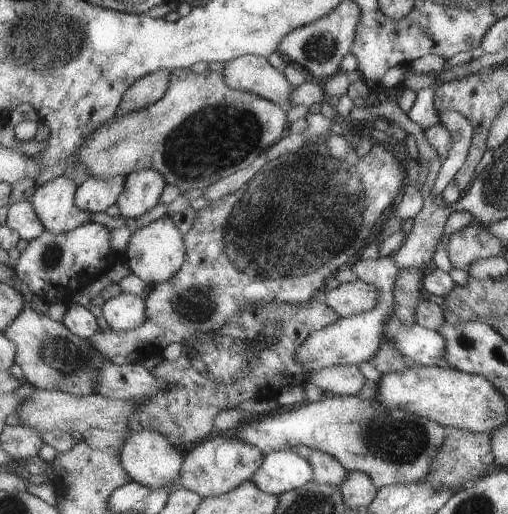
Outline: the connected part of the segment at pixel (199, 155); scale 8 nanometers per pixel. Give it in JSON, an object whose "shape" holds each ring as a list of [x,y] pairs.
{"shape":[[[175,68],[170,73],[167,91],[163,94],[163,97],[161,97],[160,100],[157,100],[150,106],[141,108],[140,110],[133,110],[132,112],[113,117],[103,125],[100,125],[96,130],[93,130],[90,133],[90,136],[81,145],[77,147],[76,159],[88,172],[89,176],[95,176],[98,178],[110,178],[116,175],[127,176],[131,172],[154,169],[164,177],[167,184],[179,187],[182,193],[188,189],[206,188],[217,180],[223,179],[224,177],[251,165],[255,159],[261,154],[265,154],[269,147],[273,146],[286,135],[288,125],[287,111],[285,111],[280,105],[277,105],[264,97],[255,95],[254,93],[242,92],[241,90],[234,90],[227,87],[221,72],[211,72],[209,69],[206,69],[202,73],[193,73],[189,68]]]}

